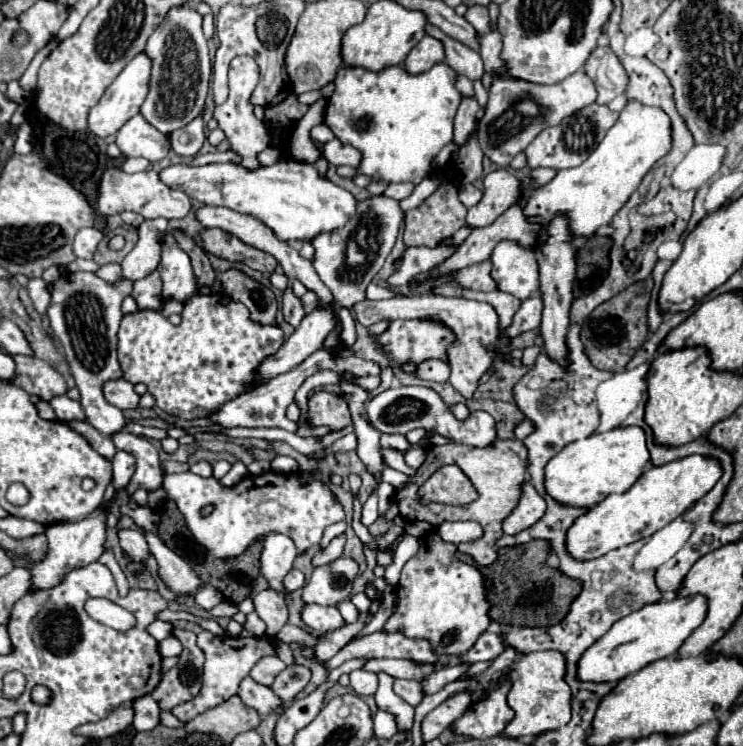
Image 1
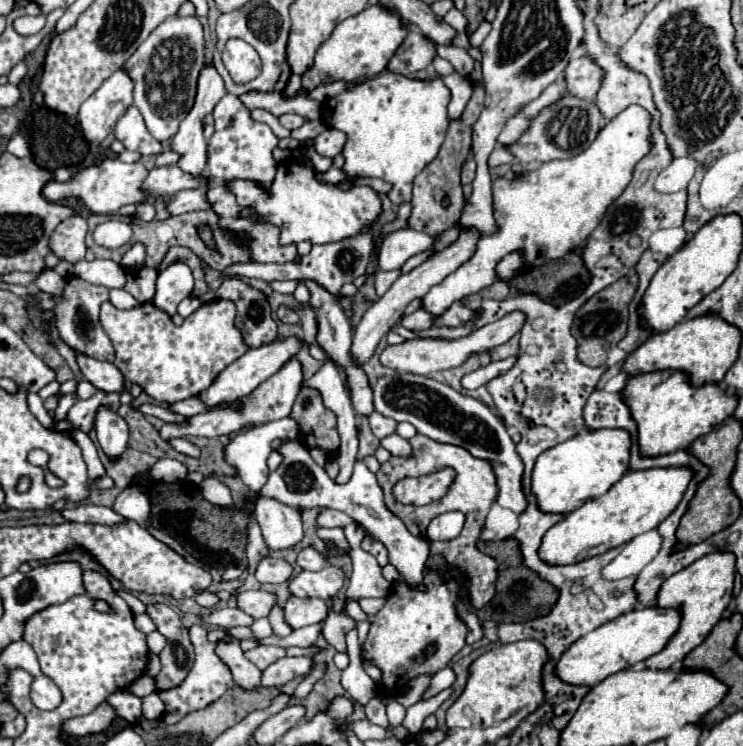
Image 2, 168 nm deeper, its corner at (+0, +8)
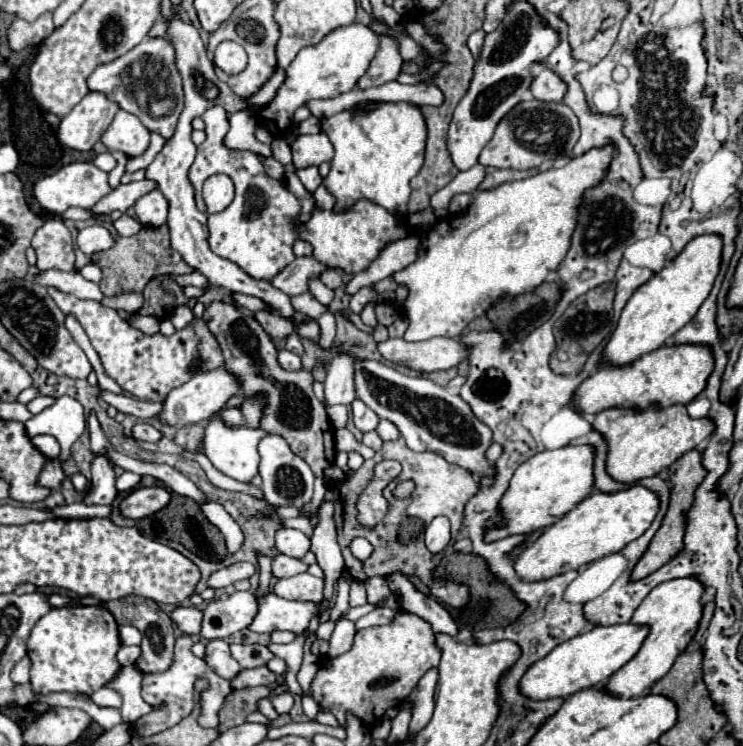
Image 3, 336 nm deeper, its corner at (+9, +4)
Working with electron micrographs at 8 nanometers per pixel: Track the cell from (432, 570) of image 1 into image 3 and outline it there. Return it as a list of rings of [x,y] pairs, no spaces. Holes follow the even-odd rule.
[[[406,611],[380,627],[368,627],[356,631],[350,651],[338,657],[324,657],[318,673],[312,679],[312,697],[324,709],[328,709],[346,729],[346,715],[358,717],[366,727],[376,727],[382,715],[390,707],[400,703],[412,693],[420,677],[440,663],[440,649],[434,645],[432,627]]]

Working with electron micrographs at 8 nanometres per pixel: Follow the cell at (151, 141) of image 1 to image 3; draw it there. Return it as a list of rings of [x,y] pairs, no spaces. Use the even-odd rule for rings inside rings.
[[[118,109],[114,121],[102,135],[102,143],[110,151],[122,151],[128,157],[140,157],[150,145],[150,131],[136,115]]]

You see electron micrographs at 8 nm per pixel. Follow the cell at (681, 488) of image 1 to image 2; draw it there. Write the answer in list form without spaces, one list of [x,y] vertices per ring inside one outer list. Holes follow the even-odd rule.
[[[687,465],[627,471],[605,495],[587,501],[547,531],[539,547],[541,559],[551,565],[577,563],[623,545],[649,529],[655,529],[679,505],[691,479],[693,469]]]

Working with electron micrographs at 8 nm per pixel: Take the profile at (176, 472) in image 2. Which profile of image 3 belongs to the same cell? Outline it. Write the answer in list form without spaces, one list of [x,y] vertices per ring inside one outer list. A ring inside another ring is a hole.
[[[124,471],[124,473],[116,479],[116,489],[118,489],[118,491],[130,491],[130,489],[138,487],[140,479],[142,479],[140,475],[130,473],[130,471]]]

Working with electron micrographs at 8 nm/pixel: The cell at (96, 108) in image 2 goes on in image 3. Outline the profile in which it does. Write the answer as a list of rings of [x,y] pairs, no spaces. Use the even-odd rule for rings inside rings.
[[[88,93],[58,127],[58,141],[76,151],[90,151],[112,123],[118,105],[104,93]]]

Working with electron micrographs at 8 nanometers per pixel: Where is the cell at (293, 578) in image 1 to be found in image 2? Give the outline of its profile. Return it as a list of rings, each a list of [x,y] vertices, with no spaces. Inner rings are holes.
[[[267,557],[267,559],[263,559],[259,563],[255,577],[261,583],[285,583],[285,581],[289,581],[293,577],[293,567],[285,559]]]

